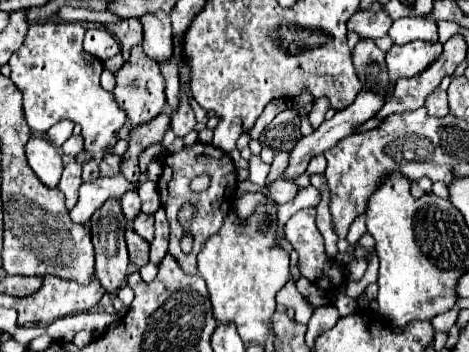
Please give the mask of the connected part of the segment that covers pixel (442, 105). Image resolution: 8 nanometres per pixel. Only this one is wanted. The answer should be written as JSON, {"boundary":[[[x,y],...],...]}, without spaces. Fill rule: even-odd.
{"boundary":[[[436,88],[426,96],[424,108],[430,112],[430,116],[446,116],[448,114],[448,100],[446,92],[442,88]]]}

